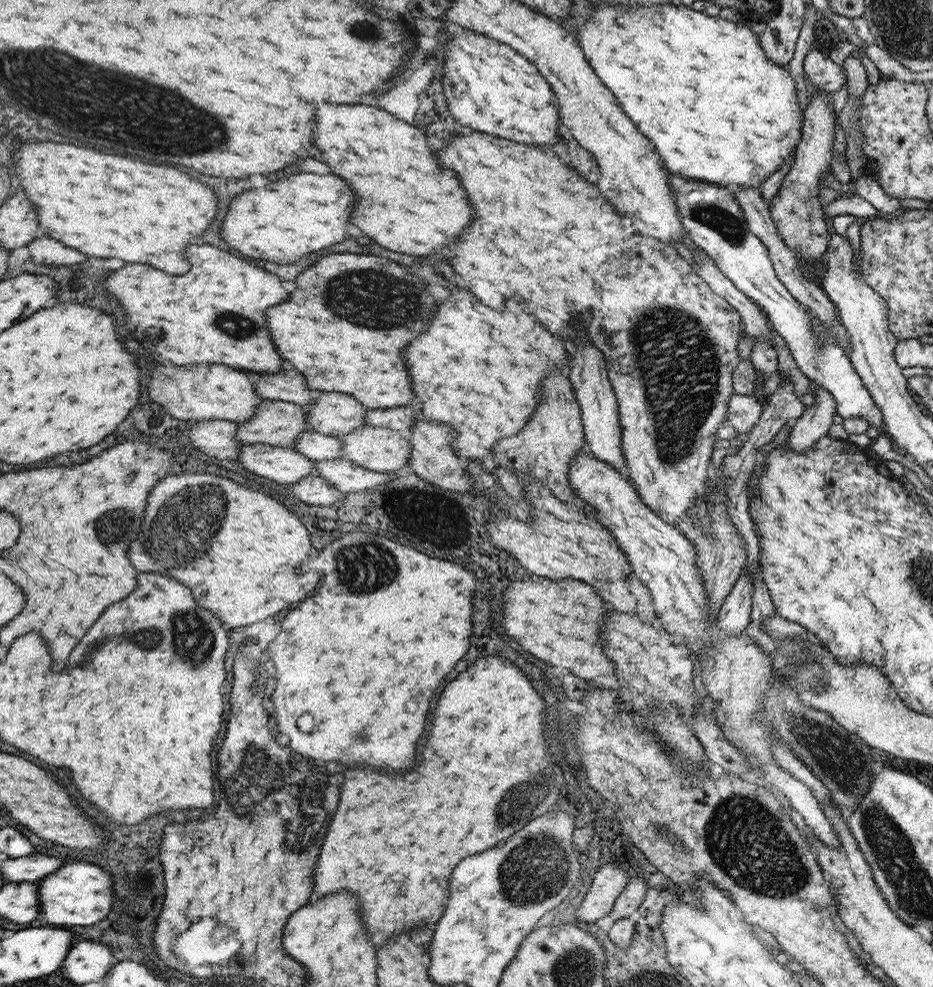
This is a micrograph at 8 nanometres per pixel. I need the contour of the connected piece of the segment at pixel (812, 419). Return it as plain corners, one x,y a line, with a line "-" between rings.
812,384
815,402
806,408
802,417
798,418
789,434
788,449
792,449
796,454
802,454
806,449
810,449
814,442
827,436
831,428
832,418
836,412
836,400
826,388

